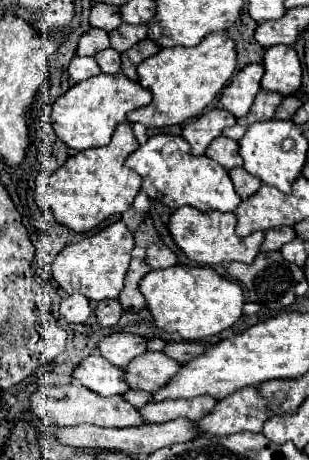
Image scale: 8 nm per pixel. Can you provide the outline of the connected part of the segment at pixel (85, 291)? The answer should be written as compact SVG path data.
M115 222L105 230L97 232L95 236L89 236L77 244L65 246L51 264L51 276L67 294L79 292L85 298L95 302L117 298L123 288L123 276L131 262L133 246L135 246L133 234L127 230L123 222Z

